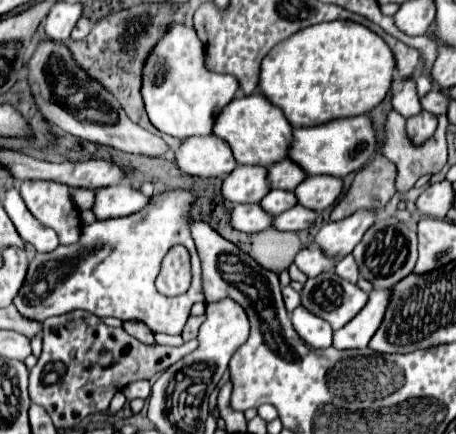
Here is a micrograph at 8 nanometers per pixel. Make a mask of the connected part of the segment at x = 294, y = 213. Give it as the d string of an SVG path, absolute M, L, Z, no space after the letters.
M294 206L292 210L286 210L278 216L274 216L274 228L278 230L308 230L316 222L316 212L308 210L306 206Z

